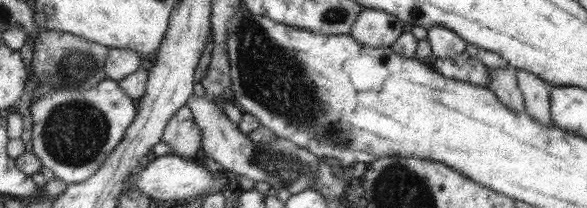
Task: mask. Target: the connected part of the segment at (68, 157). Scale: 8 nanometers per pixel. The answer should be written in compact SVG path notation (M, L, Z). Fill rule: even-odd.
M105 78L88 90L53 88L29 106L31 153L65 184L85 182L122 141L135 118L135 105L115 80Z

